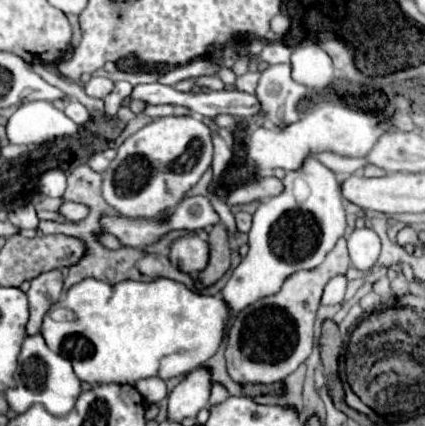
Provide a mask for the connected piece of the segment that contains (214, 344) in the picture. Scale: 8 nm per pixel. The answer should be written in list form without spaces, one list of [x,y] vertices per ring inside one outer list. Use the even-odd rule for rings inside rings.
[[[87,278],[71,286],[67,296],[55,306],[71,310],[73,320],[59,322],[53,320],[51,314],[45,314],[41,334],[53,352],[73,360],[75,374],[89,384],[135,384],[137,380],[151,376],[169,380],[173,376],[187,374],[217,352],[229,318],[229,308],[221,296],[201,296],[185,288],[181,282],[167,278],[157,278],[153,282],[125,280],[113,286]]]

